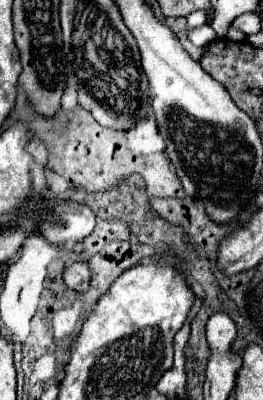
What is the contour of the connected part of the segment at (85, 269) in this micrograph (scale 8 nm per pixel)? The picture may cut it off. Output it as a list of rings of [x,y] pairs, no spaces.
[[[78,261],[78,263],[72,263],[70,267],[66,267],[64,283],[78,293],[86,291],[90,287],[90,267],[88,267],[88,263]]]

